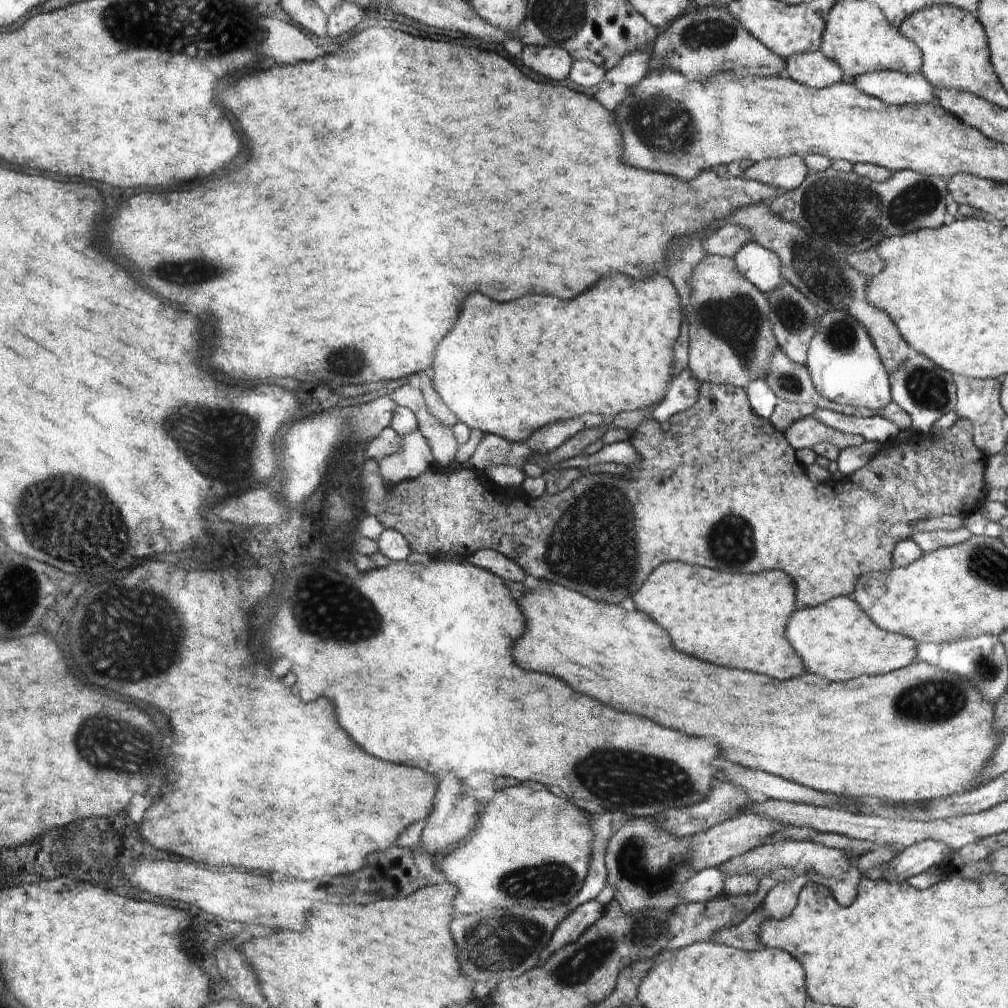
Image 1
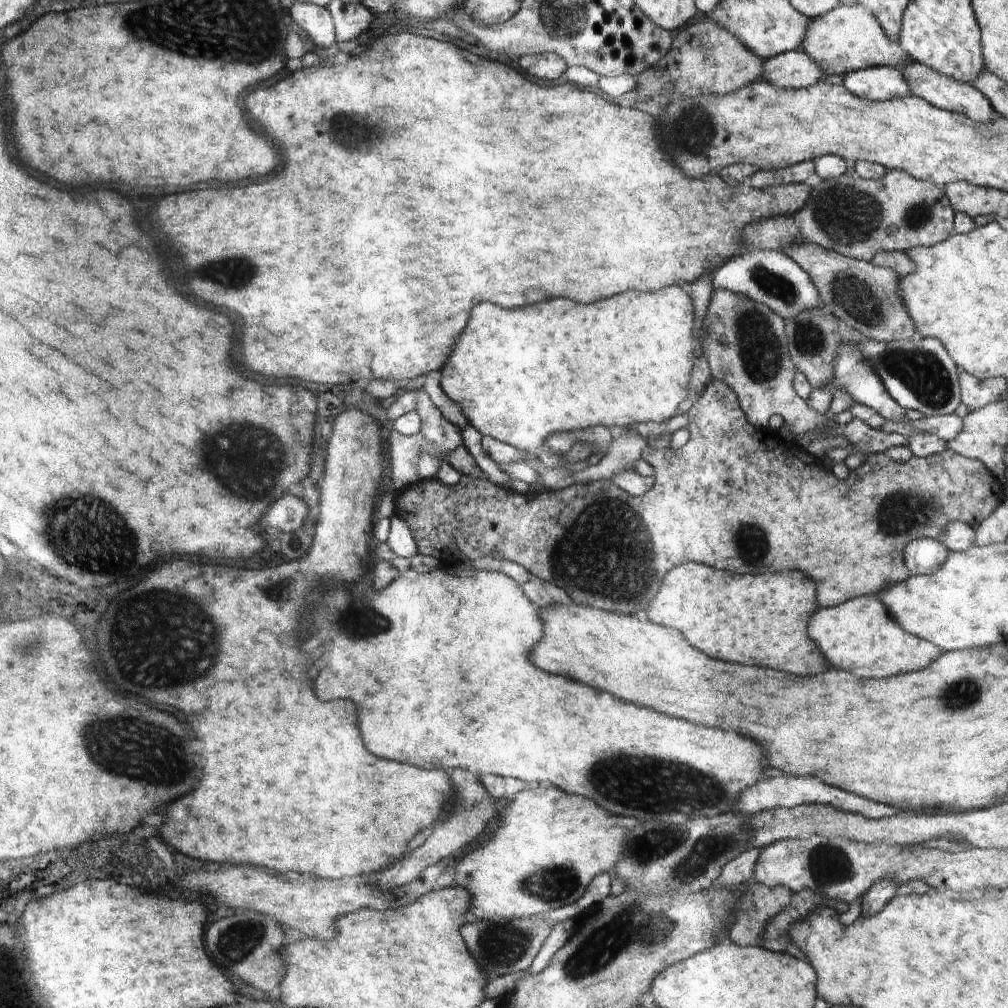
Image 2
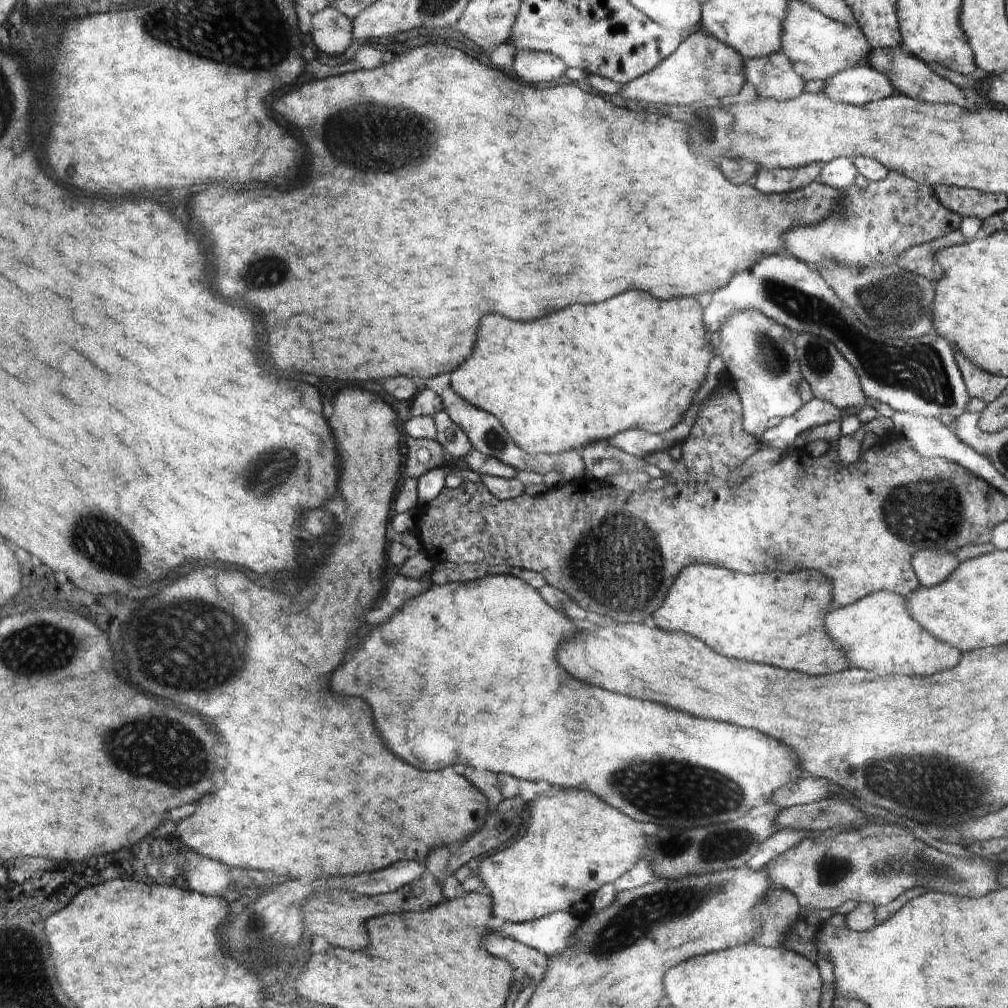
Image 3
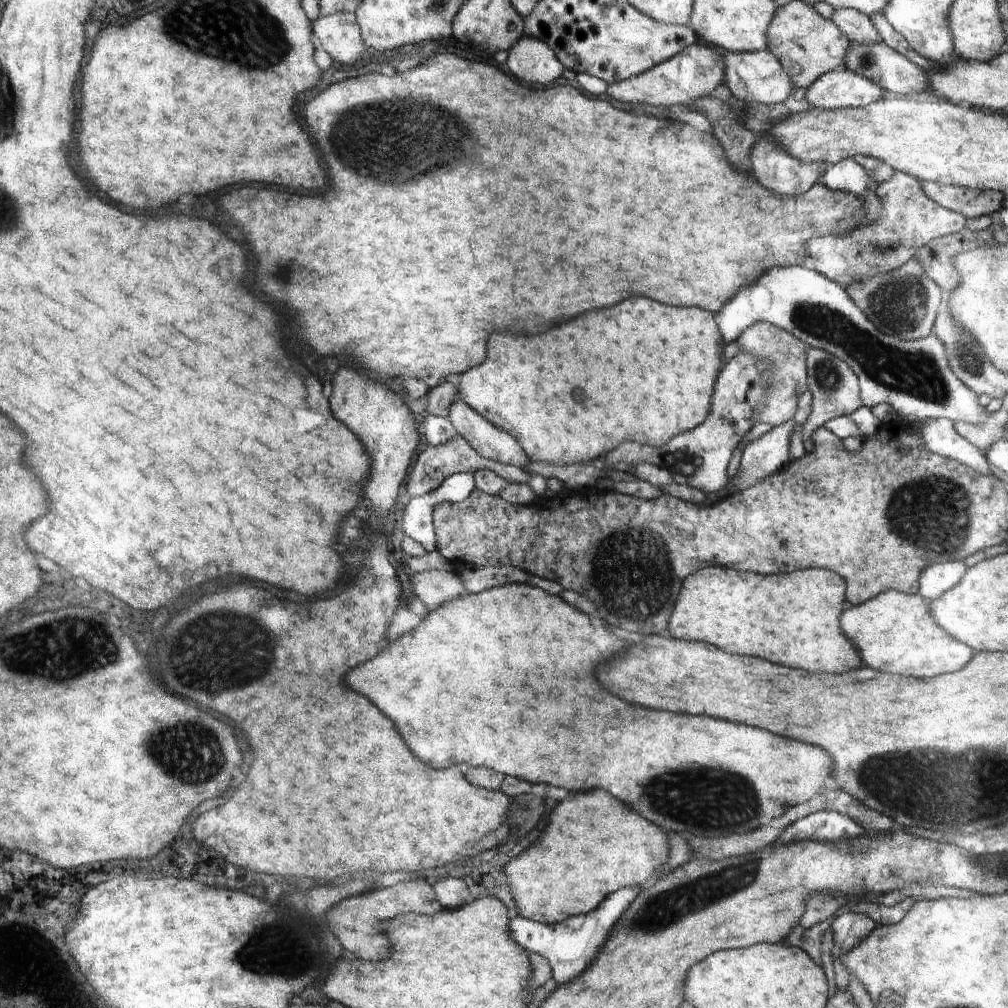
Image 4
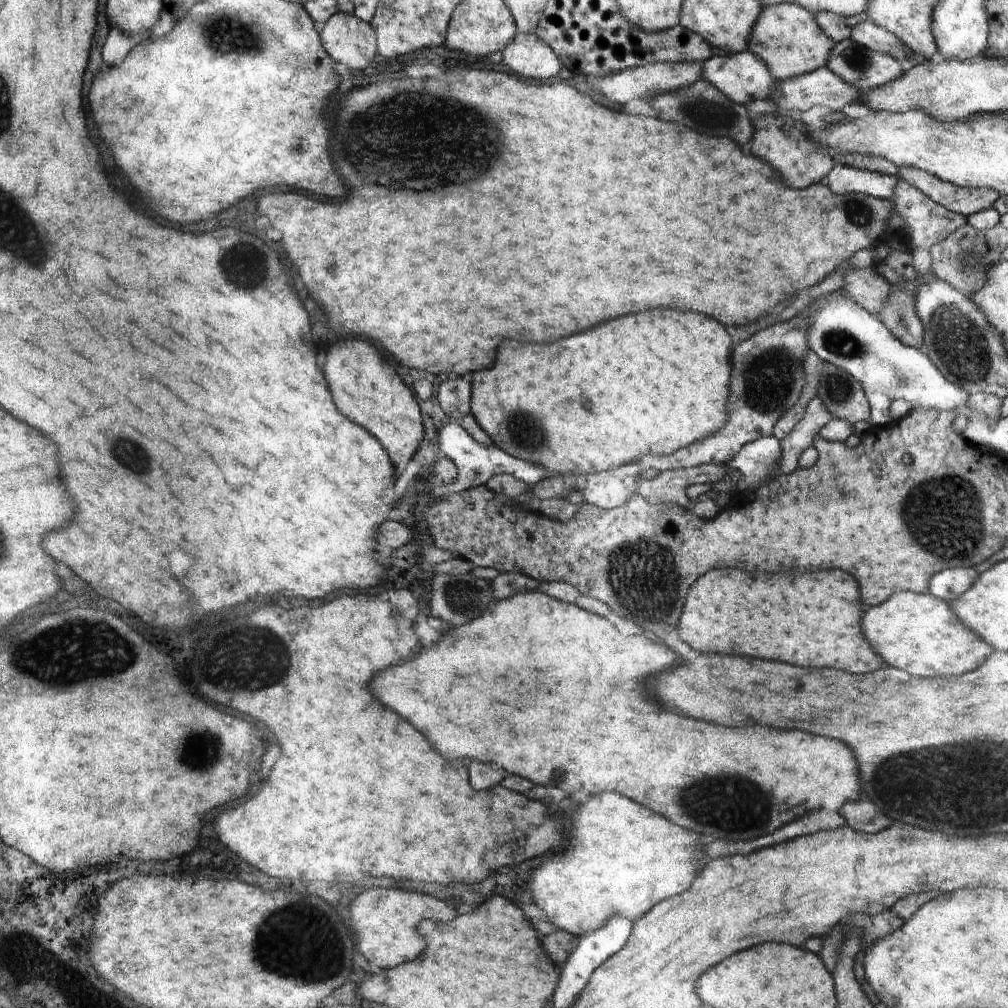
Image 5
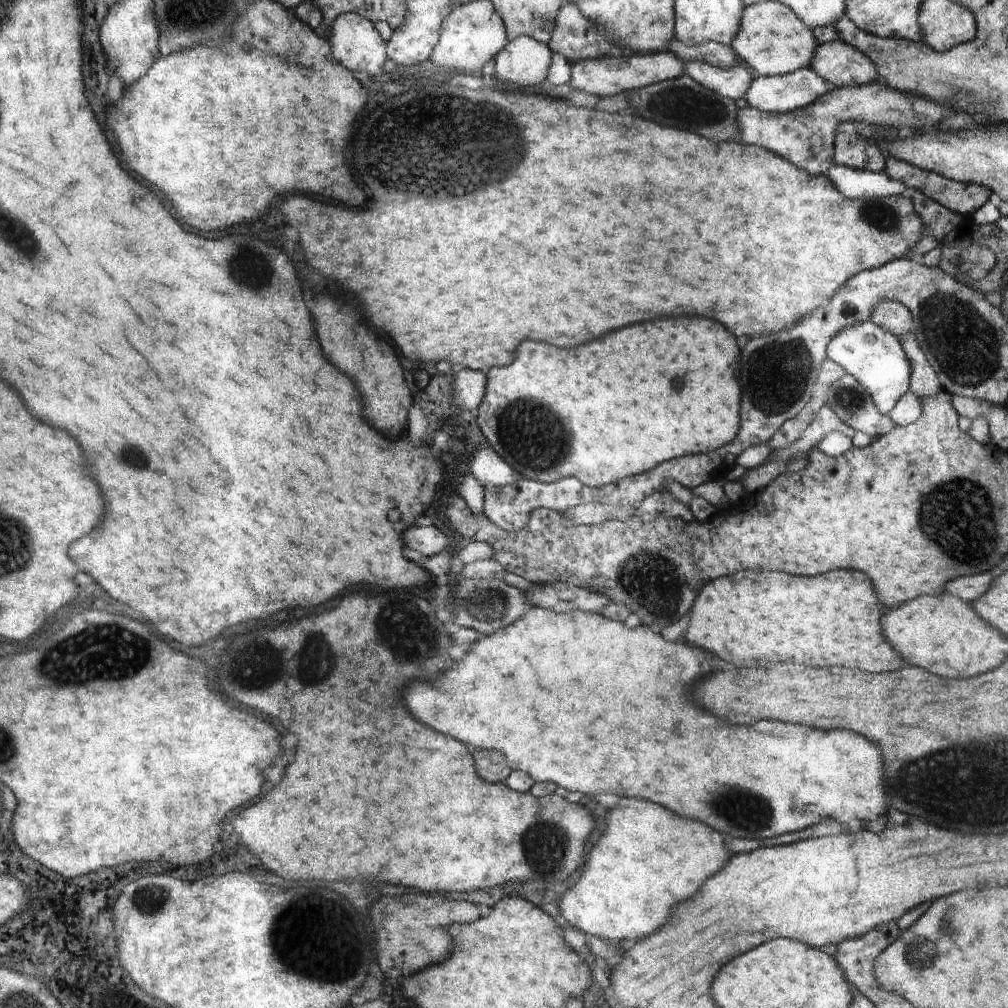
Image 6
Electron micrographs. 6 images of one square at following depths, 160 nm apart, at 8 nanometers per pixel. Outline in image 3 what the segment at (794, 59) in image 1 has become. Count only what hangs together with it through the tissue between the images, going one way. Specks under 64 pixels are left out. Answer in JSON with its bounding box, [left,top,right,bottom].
[745,51,806,100]

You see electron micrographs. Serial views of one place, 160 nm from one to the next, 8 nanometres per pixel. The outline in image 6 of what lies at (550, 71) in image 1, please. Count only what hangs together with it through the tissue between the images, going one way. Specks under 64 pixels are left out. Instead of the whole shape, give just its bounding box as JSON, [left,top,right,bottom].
[494,35,552,90]

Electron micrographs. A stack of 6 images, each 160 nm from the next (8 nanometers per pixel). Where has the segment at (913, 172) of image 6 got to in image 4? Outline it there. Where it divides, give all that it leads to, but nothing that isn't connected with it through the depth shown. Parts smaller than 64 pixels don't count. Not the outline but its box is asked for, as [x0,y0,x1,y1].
[921,181,1002,218]

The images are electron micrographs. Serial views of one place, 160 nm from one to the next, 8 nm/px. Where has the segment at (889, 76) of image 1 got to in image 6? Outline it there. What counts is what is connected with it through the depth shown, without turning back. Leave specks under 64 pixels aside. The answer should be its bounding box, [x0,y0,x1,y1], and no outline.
[746,68,826,113]

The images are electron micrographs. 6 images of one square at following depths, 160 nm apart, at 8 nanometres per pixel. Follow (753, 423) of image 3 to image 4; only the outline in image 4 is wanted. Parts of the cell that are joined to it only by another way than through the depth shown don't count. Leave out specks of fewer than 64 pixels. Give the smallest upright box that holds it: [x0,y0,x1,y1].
[738,323,809,427]

